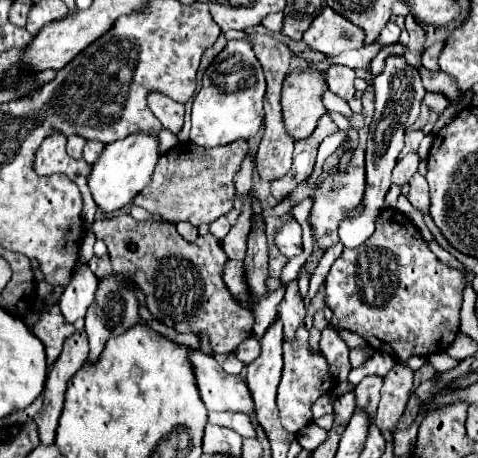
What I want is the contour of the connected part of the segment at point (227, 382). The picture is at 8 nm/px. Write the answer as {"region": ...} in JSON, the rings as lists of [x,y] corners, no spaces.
{"region":[[[191,352],[197,386],[209,412],[255,414],[253,396],[239,374],[227,374],[211,356]]]}

